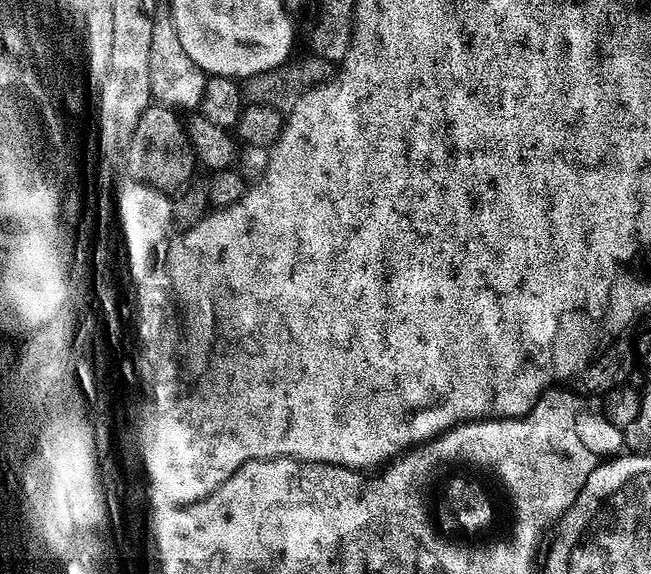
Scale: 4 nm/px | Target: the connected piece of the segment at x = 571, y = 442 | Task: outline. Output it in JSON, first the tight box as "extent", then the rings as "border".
{"extent":[451,388,598,513],"border":[[[552,388],[537,397],[536,404],[524,415],[518,417],[478,418],[463,421],[451,431],[452,446],[456,450],[468,450],[466,458],[469,466],[485,466],[494,474],[500,474],[502,482],[508,482],[512,498],[527,500],[554,500],[553,513],[561,513],[564,506],[570,504],[574,494],[584,489],[586,478],[596,469],[598,457],[592,448],[582,442],[575,421],[579,417],[580,400],[575,391]]]}

